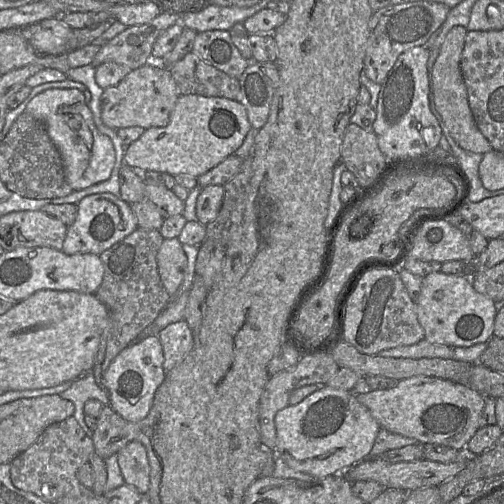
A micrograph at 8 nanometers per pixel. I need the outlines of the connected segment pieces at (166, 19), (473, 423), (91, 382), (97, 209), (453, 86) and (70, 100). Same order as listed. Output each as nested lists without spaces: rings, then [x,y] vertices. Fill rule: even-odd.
[[[160,13],[148,23],[127,27],[102,44],[91,64],[96,68],[102,63],[114,62],[128,70],[134,70],[152,62],[154,42],[161,33],[176,23],[181,23],[181,16]]]
[[[431,376],[406,378],[398,381],[393,388],[357,394],[356,398],[370,411],[380,428],[385,428],[392,433],[405,437],[414,438],[418,441],[417,444],[439,444],[457,450],[465,450],[467,442],[480,428],[479,419],[486,401],[486,396],[467,385]]]
[[[93,371],[79,376],[60,396],[73,402],[75,407],[73,416],[82,430],[92,439],[94,432],[85,423],[84,405],[89,399],[99,400],[103,405],[108,405],[109,403],[108,393],[104,387],[101,387],[96,382]]]
[[[112,193],[92,194],[77,203],[77,217],[68,227],[62,251],[68,255],[92,253],[100,255],[138,228],[130,204]]]
[[[454,26],[447,33],[432,67],[431,91],[436,109],[441,114],[446,127],[457,144],[464,150],[485,154],[493,149],[487,138],[477,127],[469,106],[468,92],[460,67],[467,32],[468,30],[464,26]]]
[[[76,88],[45,90],[29,102],[25,111],[45,125],[61,153],[67,182],[74,191],[110,177],[115,163],[115,149],[110,138],[98,131],[82,91]]]

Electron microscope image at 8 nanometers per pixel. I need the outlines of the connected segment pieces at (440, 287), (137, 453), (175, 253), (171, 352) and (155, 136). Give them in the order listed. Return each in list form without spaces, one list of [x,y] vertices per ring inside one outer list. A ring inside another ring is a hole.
[[[432,272],[423,278],[416,314],[427,341],[451,348],[487,343],[494,336],[496,302],[477,292],[466,275]]]
[[[131,441],[117,452],[117,457],[125,483],[139,493],[147,494],[150,488],[150,464],[145,446],[139,441]]]
[[[178,238],[164,239],[157,253],[157,270],[167,293],[173,297],[187,271],[187,256]]]
[[[186,320],[172,323],[158,333],[163,347],[166,373],[177,365],[190,353],[194,345],[194,336]]]
[[[179,95],[169,123],[151,127],[125,148],[123,164],[133,169],[199,177],[242,145],[252,128],[245,107],[236,100],[201,95]]]

